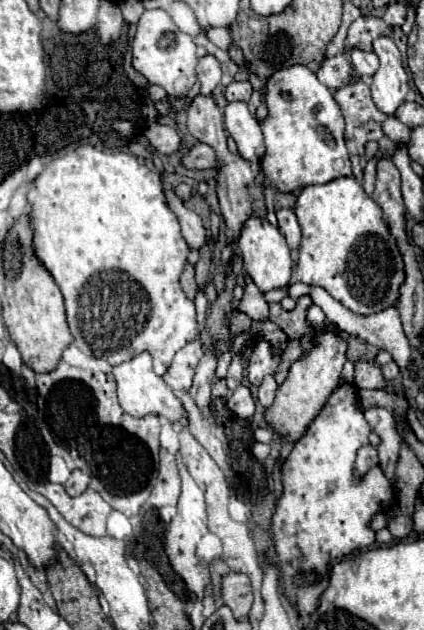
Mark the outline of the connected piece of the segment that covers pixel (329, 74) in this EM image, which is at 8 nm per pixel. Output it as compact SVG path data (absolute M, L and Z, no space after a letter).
M337 55L333 59L325 59L321 67L317 69L317 79L327 85L331 91L339 89L339 85L347 83L347 77L351 77L353 67L345 55Z

